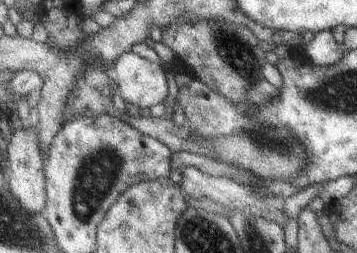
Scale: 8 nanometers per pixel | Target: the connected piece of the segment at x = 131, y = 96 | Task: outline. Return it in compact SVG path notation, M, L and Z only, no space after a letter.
M133 52L122 53L111 67L114 83L126 103L143 110L157 105L167 97L166 69Z

